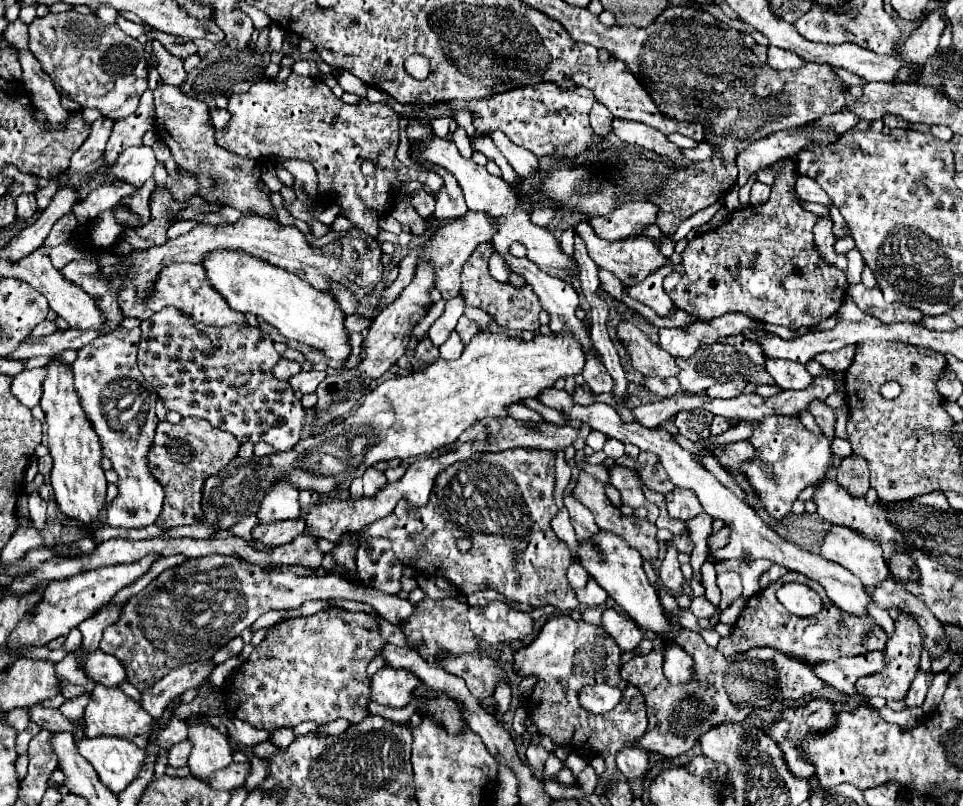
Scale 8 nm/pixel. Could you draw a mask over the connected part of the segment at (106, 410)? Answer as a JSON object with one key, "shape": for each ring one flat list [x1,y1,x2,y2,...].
{"shape":[[118,326,116,330,92,340,92,344,80,348,78,358,72,364,74,390,80,396,80,404,92,428,96,428,104,456,112,462,112,468,118,474,118,496,108,506,108,524,112,528,146,528,154,524,164,500,164,490,148,472,146,462,158,424,154,412,158,396,138,370,138,342,140,328,126,330]]}

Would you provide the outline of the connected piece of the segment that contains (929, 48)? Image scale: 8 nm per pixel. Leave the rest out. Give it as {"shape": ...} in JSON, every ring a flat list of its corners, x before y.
{"shape":[[938,10,928,14,928,20,924,24,916,24,912,34,906,38,906,42,898,48,898,54,906,60,912,60,914,64,924,64,930,56,938,54,938,40,944,32,944,22]]}

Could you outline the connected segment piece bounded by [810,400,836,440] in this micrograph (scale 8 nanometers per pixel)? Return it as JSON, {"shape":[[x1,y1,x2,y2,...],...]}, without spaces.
{"shape":[[814,400,810,414,816,418,816,424,820,426,820,430,832,440,834,438,834,426,836,426,836,414,832,408,828,408,824,402]]}

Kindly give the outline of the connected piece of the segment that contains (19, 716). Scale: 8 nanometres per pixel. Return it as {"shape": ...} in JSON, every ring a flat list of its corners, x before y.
{"shape":[[14,708,12,712,4,714,4,718,16,728,16,732,22,732,28,726,28,722,30,722,30,712,28,710,30,708]]}

